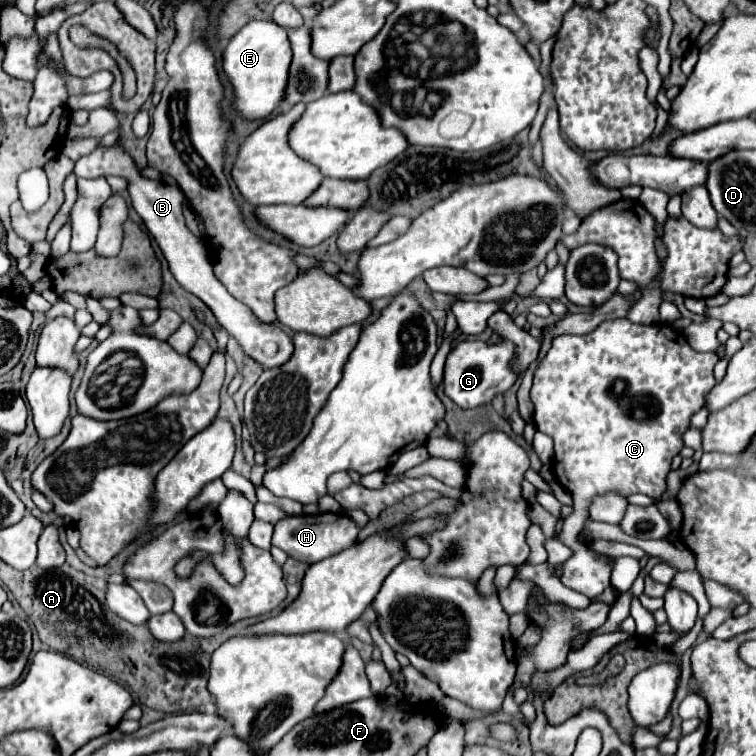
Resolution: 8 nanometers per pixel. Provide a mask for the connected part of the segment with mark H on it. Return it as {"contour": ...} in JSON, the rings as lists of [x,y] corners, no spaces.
{"contour":[[[325,512],[319,516],[291,516],[291,518],[281,520],[281,524],[275,526],[273,546],[281,548],[283,552],[287,552],[295,560],[313,564],[313,562],[325,560],[325,558],[339,554],[341,550],[353,546],[357,542],[359,530],[361,528],[347,514]]]}

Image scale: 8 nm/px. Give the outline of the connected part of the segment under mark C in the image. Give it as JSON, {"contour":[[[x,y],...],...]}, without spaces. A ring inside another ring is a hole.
{"contour":[[[613,320],[585,336],[561,336],[553,340],[551,348],[535,368],[531,400],[535,404],[533,422],[537,430],[549,434],[555,442],[555,476],[573,496],[573,514],[563,520],[561,528],[561,532],[565,532],[561,542],[573,550],[573,556],[561,564],[561,582],[567,588],[577,590],[587,598],[595,598],[609,586],[613,560],[609,564],[603,562],[595,552],[577,544],[573,536],[589,518],[589,506],[595,496],[617,492],[623,498],[631,494],[647,494],[657,500],[667,492],[667,474],[671,472],[673,458],[683,448],[683,434],[691,426],[691,416],[705,406],[705,396],[715,386],[715,364],[717,356],[713,352],[693,350],[683,332],[669,324],[643,326],[629,320]]]}

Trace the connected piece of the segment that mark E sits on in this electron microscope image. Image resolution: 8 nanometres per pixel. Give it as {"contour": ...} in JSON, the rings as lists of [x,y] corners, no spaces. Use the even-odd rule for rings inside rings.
{"contour":[[[253,20],[245,24],[227,44],[223,52],[223,70],[235,86],[235,108],[249,120],[273,114],[283,102],[285,80],[291,64],[291,46],[285,28],[273,20]]]}

